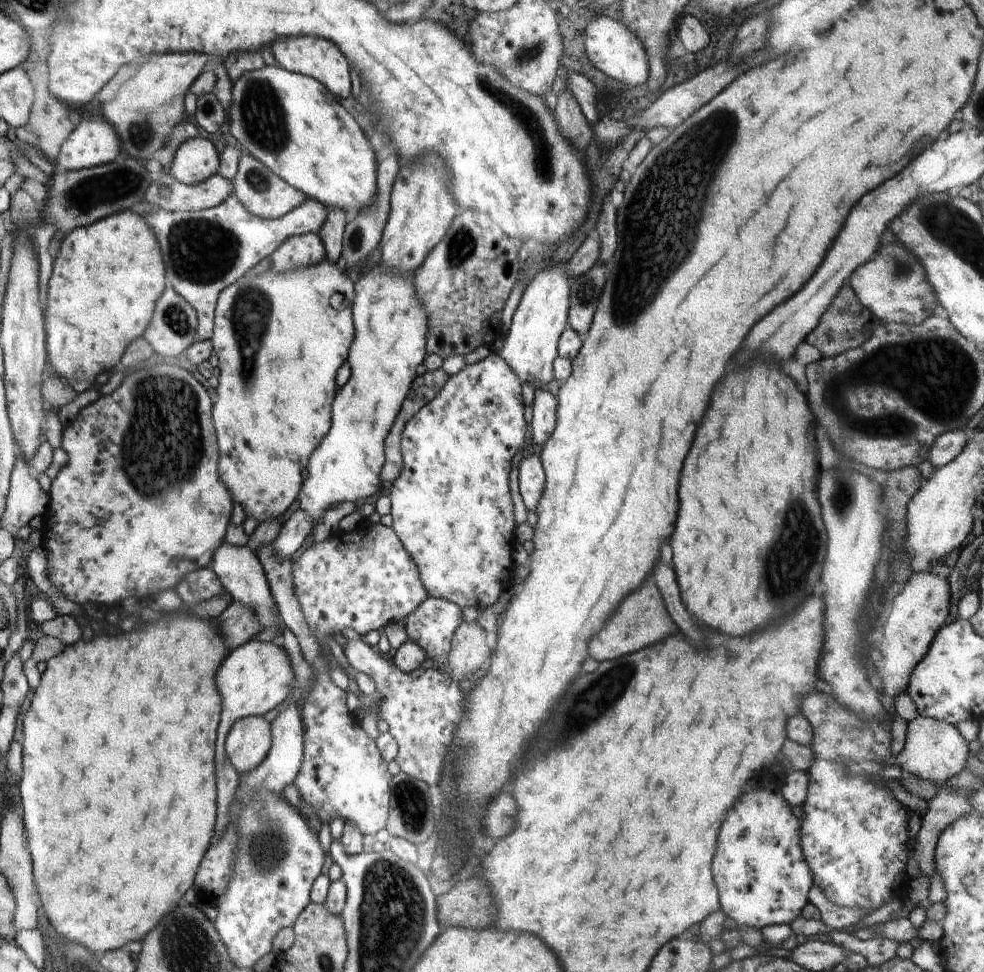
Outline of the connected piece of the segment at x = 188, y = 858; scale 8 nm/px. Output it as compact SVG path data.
M180 609L173 611L172 618L170 614L166 614L164 618L150 622L150 626L142 626L140 630L132 630L132 632L124 632L124 634L118 634L118 636L96 636L94 640L86 642L80 640L76 644L71 644L70 646L65 646L64 649L57 655L50 658L46 663L46 669L41 674L40 685L35 690L34 696L29 710L27 710L24 720L22 720L23 731L22 731L22 776L17 779L17 784L14 790L19 792L22 800L22 814L24 828L26 829L26 834L28 835L29 847L33 856L34 863L34 874L37 879L38 890L41 891L42 906L46 911L46 916L51 922L52 926L57 930L59 934L62 935L63 940L74 941L79 945L84 945L89 948L92 952L98 952L98 954L103 954L106 951L114 949L125 948L127 942L132 941L142 941L146 936L148 936L150 930L157 925L158 920L162 916L166 916L176 904L182 902L182 896L185 892L193 887L193 882L200 866L202 857L206 854L208 847L211 845L215 832L215 820L216 820L216 809L217 809L217 792L216 792L216 768L214 768L214 742L216 742L216 728L218 728L218 720L220 720L220 712L223 707L222 695L219 693L215 674L218 667L222 664L222 661L230 654L229 646L227 645L227 640L225 636L220 634L219 628L217 627L216 619L203 619L200 617L195 617L194 615L187 615L186 613L178 613Z

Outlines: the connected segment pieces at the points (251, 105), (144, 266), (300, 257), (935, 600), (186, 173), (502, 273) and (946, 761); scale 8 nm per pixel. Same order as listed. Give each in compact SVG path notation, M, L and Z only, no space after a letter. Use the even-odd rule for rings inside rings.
M265 64L262 68L252 69L247 73L239 76L237 81L234 81L231 86L231 101L227 112L229 118L230 132L234 138L236 138L236 144L240 146L240 149L253 156L256 160L266 165L276 176L279 176L284 182L287 182L290 186L293 186L296 190L305 194L307 198L313 198L319 203L326 205L328 209L338 207L344 209L349 215L354 215L360 212L362 209L368 209L370 205L373 205L374 197L377 197L377 164L378 160L375 158L374 149L370 146L368 139L363 130L356 123L354 117L350 115L342 107L338 98L336 98L325 86L322 86L315 78L292 72L283 69L280 65Z
M126 209L119 213L111 214L98 222L89 224L85 227L75 228L70 231L63 239L60 252L54 260L52 274L48 282L48 300L46 307L46 330L48 331L48 345L49 345L49 361L51 370L59 377L67 380L67 383L78 393L87 392L90 384L94 382L94 376L98 376L98 372L109 371L112 366L116 366L121 362L121 358L125 354L125 350L132 344L138 337L142 337L145 330L149 326L150 319L152 318L156 301L162 294L165 286L165 266L161 255L161 248L154 234L151 231L149 223L145 221L142 215L137 215Z
M314 233L287 238L269 257L274 272L312 266L327 258L322 239Z
M933 569L914 572L902 592L890 600L890 614L884 624L884 638L881 644L882 659L875 665L882 678L880 692L896 697L907 690L910 675L930 648L940 627L946 624L950 612L951 588L947 578L935 574Z
M196 136L175 150L168 172L180 182L195 185L218 173L219 166L219 153L212 142Z
M463 209L454 218L450 228L436 246L430 249L420 267L414 272L415 291L427 312L428 332L427 354L439 354L443 360L455 354L467 355L482 345L480 328L501 328L502 309L512 287L516 284L518 272L523 264L518 259L516 243L494 222L488 213Z
M919 714L908 723L904 749L897 756L892 754L880 766L883 768L897 764L904 772L926 779L939 787L964 768L968 752L968 742L955 725Z

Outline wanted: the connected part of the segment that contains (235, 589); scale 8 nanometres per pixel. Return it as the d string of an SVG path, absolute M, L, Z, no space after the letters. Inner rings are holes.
M222 543L215 551L209 564L210 568L216 573L224 589L230 592L231 597L241 603L251 606L259 616L263 628L278 625L281 632L286 627L281 622L277 614L277 605L273 601L265 570L259 561L256 552L250 549L248 545L233 545Z

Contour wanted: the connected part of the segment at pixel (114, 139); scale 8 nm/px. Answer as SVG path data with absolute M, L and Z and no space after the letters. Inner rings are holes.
M102 117L82 120L62 143L54 164L61 166L64 171L87 169L98 164L105 165L112 162L116 156L120 156L118 152L121 142L118 142L118 137L114 134L112 125Z

